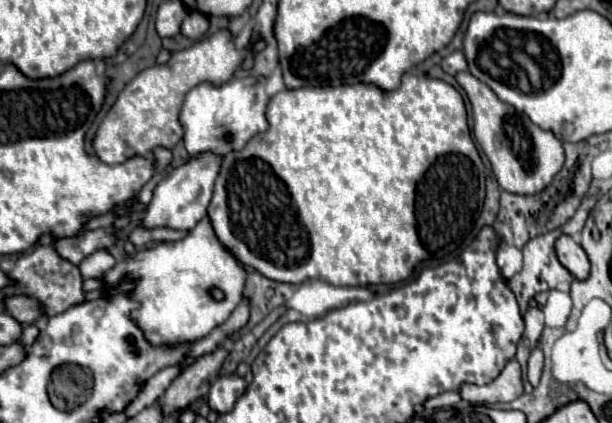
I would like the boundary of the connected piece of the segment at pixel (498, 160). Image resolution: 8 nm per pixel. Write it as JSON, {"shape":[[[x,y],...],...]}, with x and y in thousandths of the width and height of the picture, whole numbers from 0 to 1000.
{"shape":[[[748,170],[745,194],[768,232],[778,336],[797,369],[817,444],[840,459],[876,459],[889,449],[889,440],[899,435],[899,426],[915,407],[922,388],[918,336],[902,317],[902,307],[886,307],[863,274],[820,241],[791,194],[775,184],[768,170]]]}

